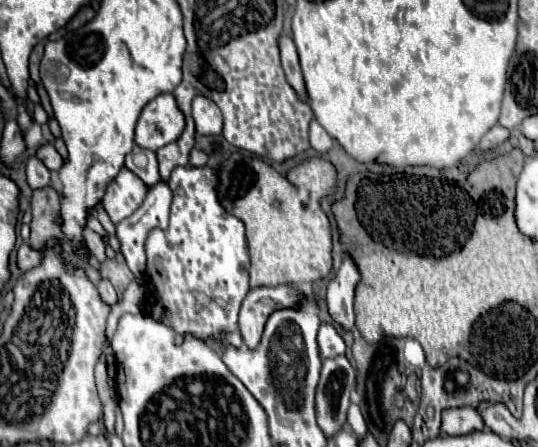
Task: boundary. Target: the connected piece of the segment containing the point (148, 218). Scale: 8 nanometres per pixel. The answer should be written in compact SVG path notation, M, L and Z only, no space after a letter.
M156 184L150 188L142 206L116 224L116 238L120 242L120 252L136 278L144 276L146 268L146 236L152 228L166 228L170 214L172 192L168 184Z

